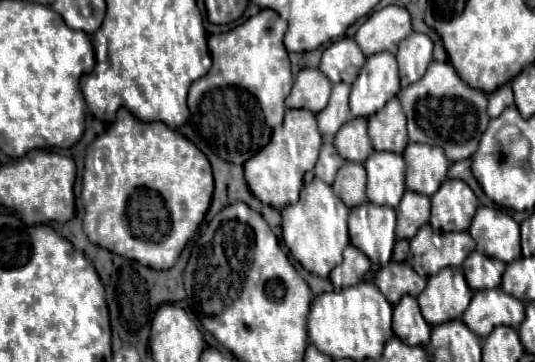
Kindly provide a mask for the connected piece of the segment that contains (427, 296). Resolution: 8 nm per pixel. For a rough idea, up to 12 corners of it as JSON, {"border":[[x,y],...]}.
{"border":[[442,268],[418,296],[430,326],[462,318],[472,290]]}

